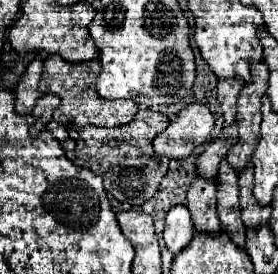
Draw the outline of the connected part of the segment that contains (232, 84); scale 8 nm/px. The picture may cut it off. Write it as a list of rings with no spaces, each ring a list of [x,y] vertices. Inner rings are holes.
[[[238,78],[218,80],[218,102],[220,102],[226,126],[230,126],[236,118],[236,100],[238,100],[242,86],[244,82],[238,82]]]

